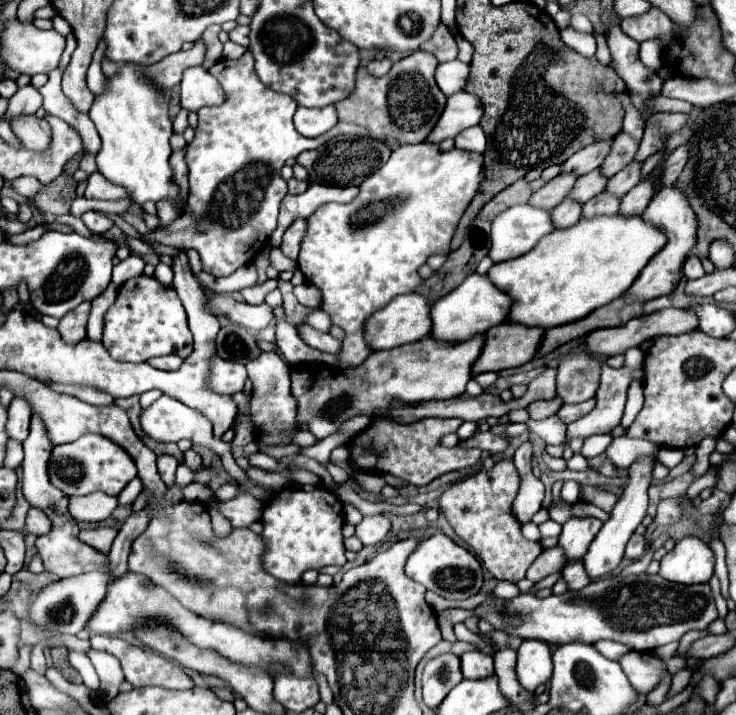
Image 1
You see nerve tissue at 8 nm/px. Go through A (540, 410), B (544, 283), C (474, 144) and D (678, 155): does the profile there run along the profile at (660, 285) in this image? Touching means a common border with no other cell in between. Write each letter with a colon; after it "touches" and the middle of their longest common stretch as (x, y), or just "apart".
A: apart
B: touches (655, 254)
C: apart
D: touches (667, 186)

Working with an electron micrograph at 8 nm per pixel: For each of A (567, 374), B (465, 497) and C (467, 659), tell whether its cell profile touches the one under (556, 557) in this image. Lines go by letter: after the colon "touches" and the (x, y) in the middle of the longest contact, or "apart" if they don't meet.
A: apart
B: touches (532, 562)
C: apart

